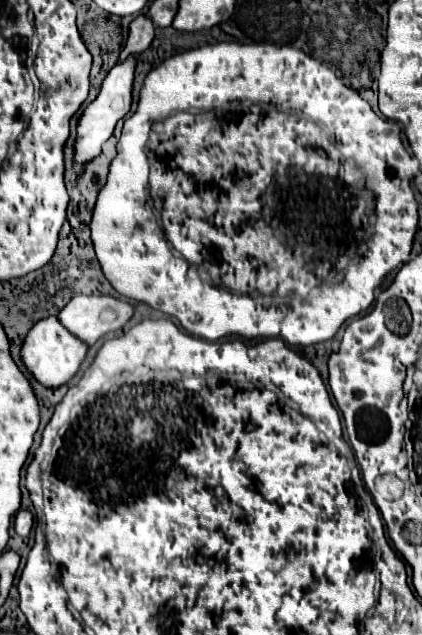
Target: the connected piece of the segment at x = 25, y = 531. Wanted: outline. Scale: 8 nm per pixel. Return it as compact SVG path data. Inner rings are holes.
M20 510L20 512L16 514L16 518L14 518L14 530L16 530L16 534L28 536L28 534L32 532L32 526L34 526L32 514L30 514L28 510Z

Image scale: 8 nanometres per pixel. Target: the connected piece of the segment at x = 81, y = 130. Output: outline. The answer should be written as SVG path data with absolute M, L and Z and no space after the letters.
M128 56L128 60L116 64L106 80L102 82L100 94L94 102L88 104L88 108L84 110L80 122L78 122L78 138L76 138L76 164L82 166L84 162L92 160L94 156L98 156L102 152L102 144L112 136L114 126L118 120L122 120L132 106L132 88L134 88L134 72L136 72L136 64L138 58L136 56Z

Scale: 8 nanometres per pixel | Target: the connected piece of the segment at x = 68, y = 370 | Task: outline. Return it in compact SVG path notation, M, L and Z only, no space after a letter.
M48 316L36 322L28 332L22 346L22 360L38 382L42 382L48 388L58 388L78 372L82 360L86 358L86 352L88 352L86 342L78 340L72 332L68 332L68 328L64 328L56 316Z

